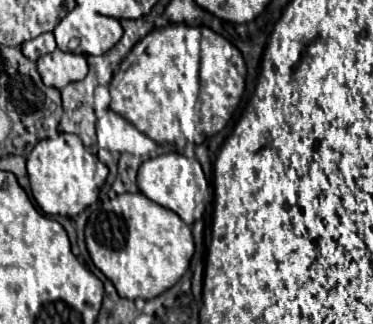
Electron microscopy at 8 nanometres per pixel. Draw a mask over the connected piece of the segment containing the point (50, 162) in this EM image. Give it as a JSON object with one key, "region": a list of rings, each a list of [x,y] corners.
{"region":[[[60,133],[56,139],[42,139],[28,155],[28,177],[32,195],[46,215],[76,217],[86,207],[96,203],[100,187],[105,184],[109,170],[96,155],[92,155],[78,135]]]}

